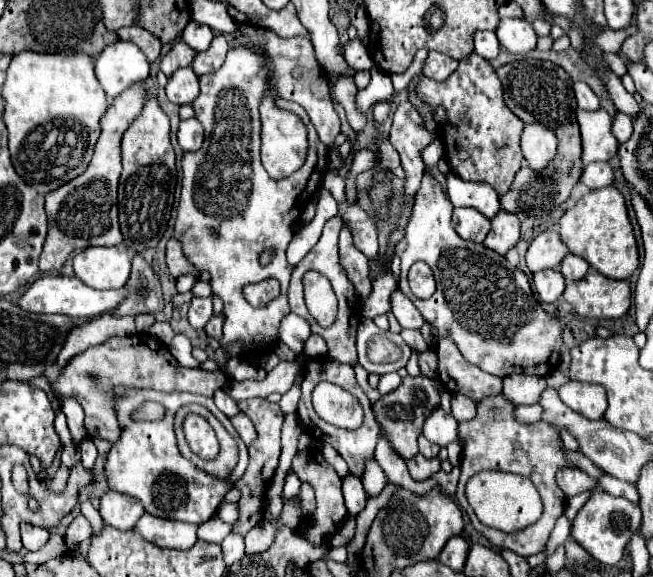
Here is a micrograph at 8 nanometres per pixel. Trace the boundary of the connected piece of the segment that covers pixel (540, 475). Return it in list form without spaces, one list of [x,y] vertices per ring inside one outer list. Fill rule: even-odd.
[[[496,394],[496,396],[486,396],[482,398],[478,404],[478,414],[472,420],[466,422],[458,422],[458,440],[462,444],[462,460],[460,460],[460,482],[458,482],[458,490],[456,490],[456,498],[458,504],[466,510],[466,514],[472,520],[472,526],[484,534],[496,548],[510,548],[520,556],[532,556],[544,550],[548,536],[556,524],[557,518],[563,514],[564,502],[566,496],[556,484],[556,472],[560,468],[572,468],[574,462],[570,462],[564,456],[564,444],[560,440],[560,432],[556,428],[550,428],[550,424],[546,422],[534,422],[534,424],[524,424],[518,422],[514,418],[514,408],[516,404],[512,404],[504,394]],[[482,470],[500,470],[500,472],[512,472],[512,474],[520,474],[532,480],[532,484],[536,486],[536,490],[540,492],[543,503],[542,518],[532,524],[530,528],[524,528],[522,532],[498,532],[494,528],[486,528],[480,526],[474,510],[470,508],[470,504],[466,502],[464,496],[464,486],[468,482],[470,476],[482,472]]]

